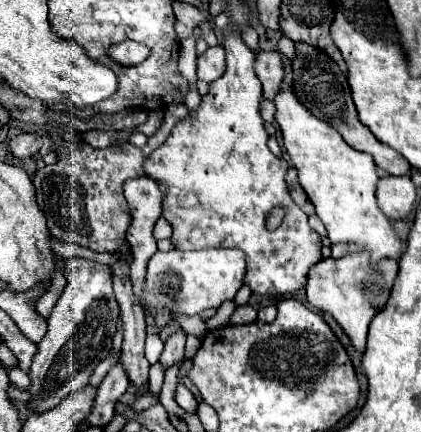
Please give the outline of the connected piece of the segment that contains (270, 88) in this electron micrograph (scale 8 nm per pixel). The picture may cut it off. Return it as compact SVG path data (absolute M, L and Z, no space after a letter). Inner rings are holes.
M258 51L256 53L256 75L262 83L262 93L268 99L274 99L282 77L284 77L284 69L282 69L282 59L278 51Z

